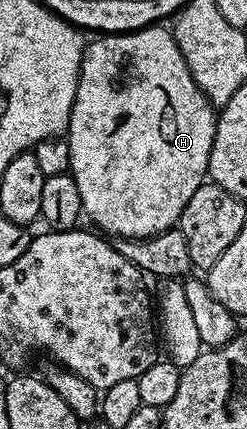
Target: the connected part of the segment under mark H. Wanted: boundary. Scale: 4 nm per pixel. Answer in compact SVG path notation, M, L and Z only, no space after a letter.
M163 26L140 28L137 32L100 35L95 38L99 40L93 41L92 44L90 41L86 45L83 64L79 68L77 94L73 102L69 126L65 133L65 139L69 146L69 158L71 159L69 174L77 182L77 190L81 193L83 216L86 219L91 219L96 224L94 227L100 233L111 238L148 240L151 236L156 236L165 230L176 227L189 198L193 198L193 194L197 194L197 190L205 183L207 176L209 150L213 146L217 112L213 105L207 101L207 96L197 86L197 82L193 82L193 74L189 74L189 66L177 46L174 35L168 29L166 32L165 29L159 27Z

